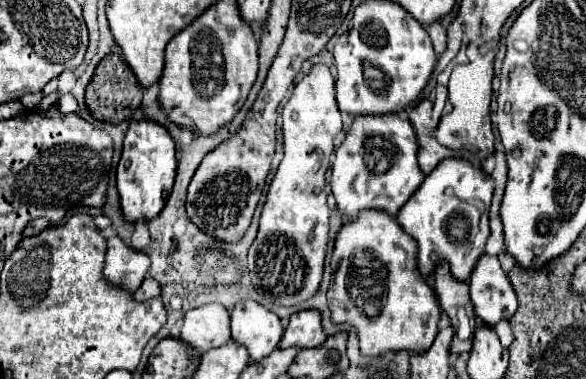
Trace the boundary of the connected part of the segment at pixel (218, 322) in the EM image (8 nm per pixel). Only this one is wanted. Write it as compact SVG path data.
M206 304L186 312L180 340L198 354L224 346L230 340L230 312L220 304Z

